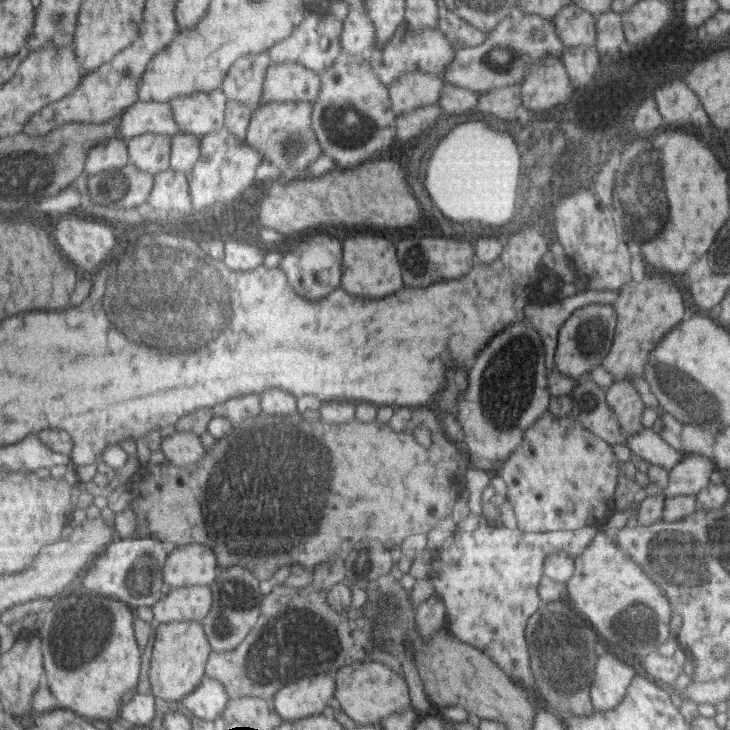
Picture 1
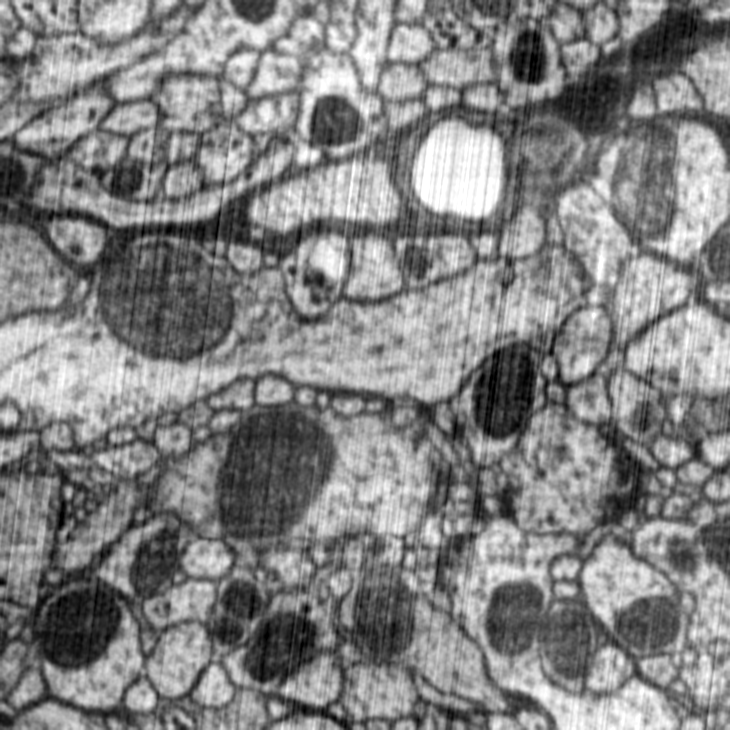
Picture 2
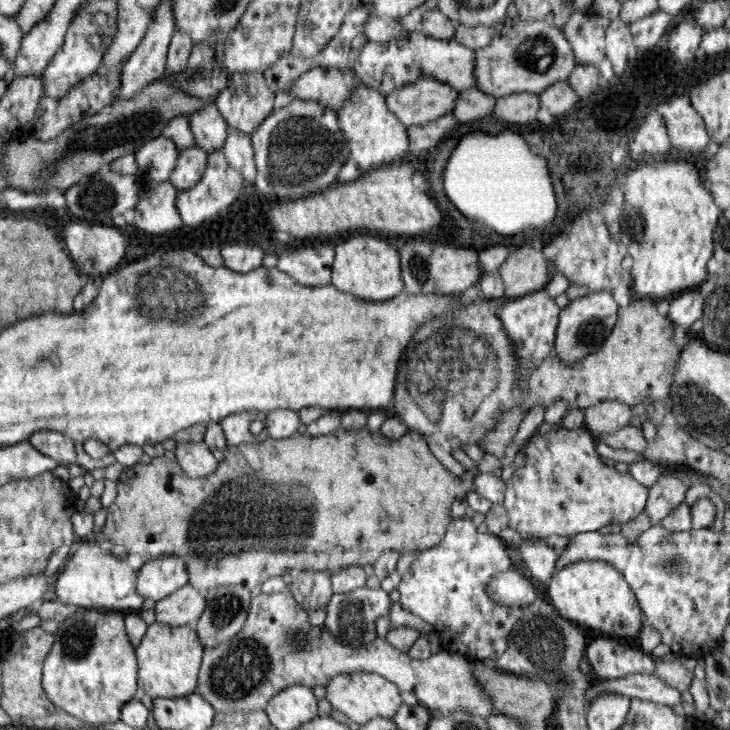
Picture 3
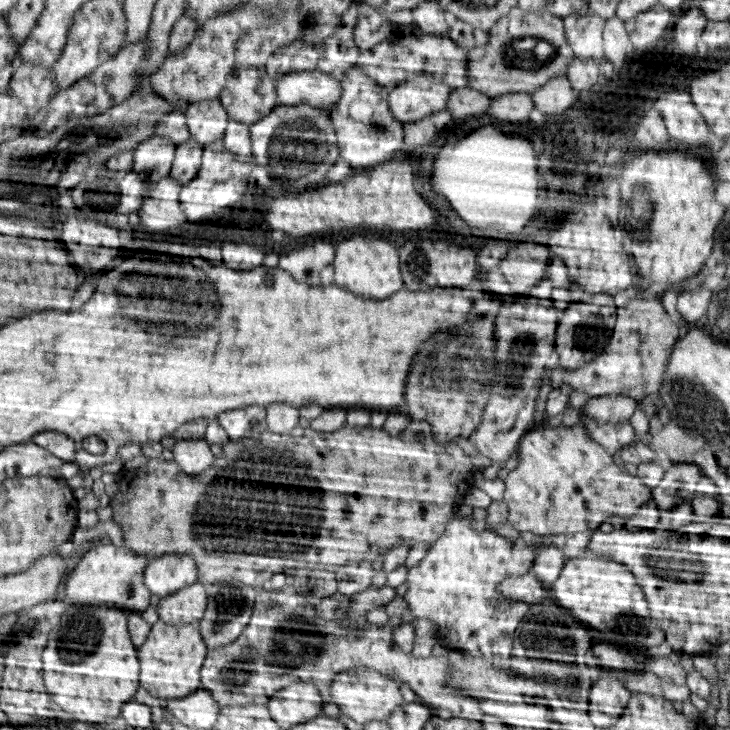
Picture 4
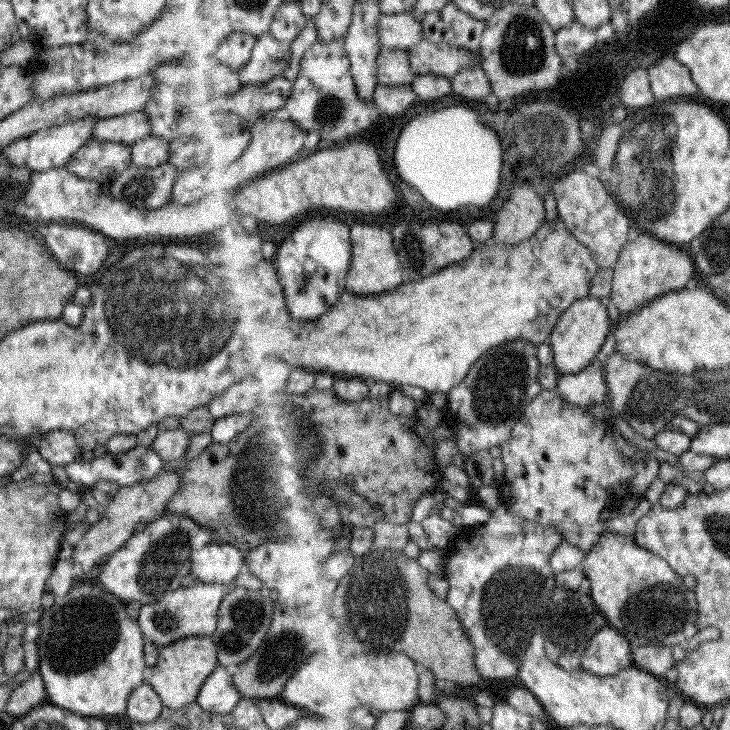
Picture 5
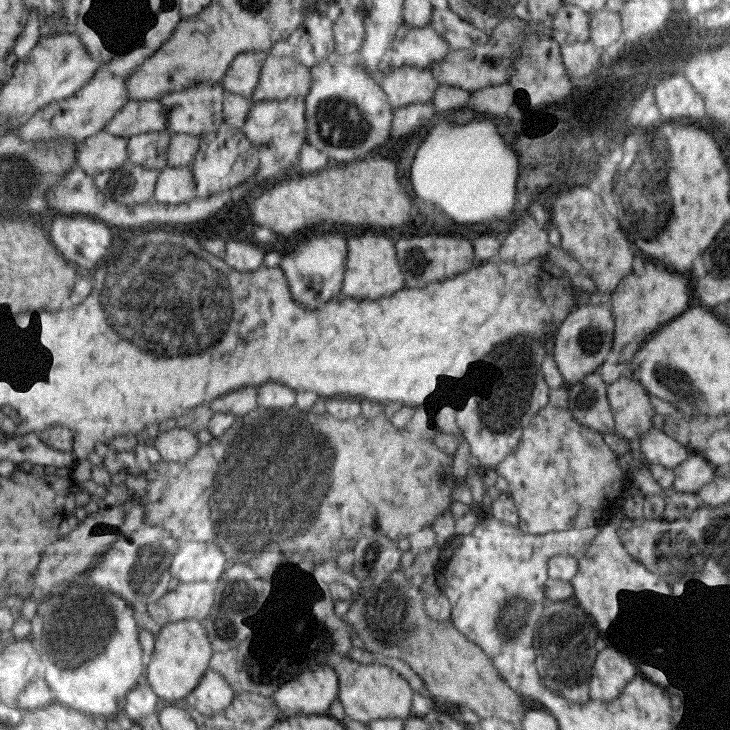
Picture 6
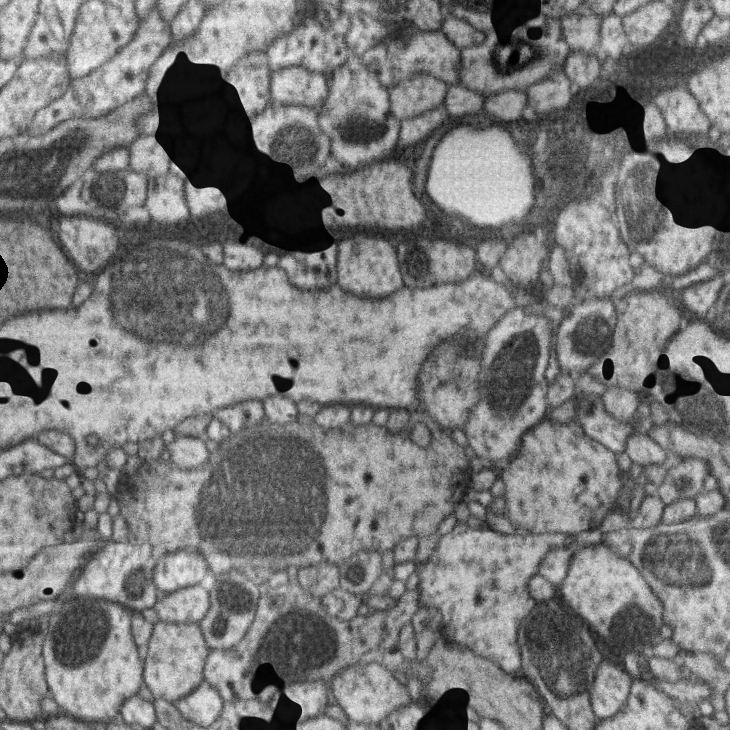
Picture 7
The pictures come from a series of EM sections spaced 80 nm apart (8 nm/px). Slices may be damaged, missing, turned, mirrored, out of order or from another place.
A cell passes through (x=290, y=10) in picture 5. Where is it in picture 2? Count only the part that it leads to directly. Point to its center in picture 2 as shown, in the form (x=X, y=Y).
(x=307, y=32)

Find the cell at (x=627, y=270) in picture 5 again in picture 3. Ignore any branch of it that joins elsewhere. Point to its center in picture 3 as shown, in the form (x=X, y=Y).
(x=457, y=378)

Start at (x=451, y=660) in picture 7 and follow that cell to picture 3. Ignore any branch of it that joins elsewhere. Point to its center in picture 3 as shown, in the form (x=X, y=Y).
(x=528, y=700)

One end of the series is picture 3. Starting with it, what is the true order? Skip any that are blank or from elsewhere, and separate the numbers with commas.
3, 4, 7, 1, 6, 2, 5

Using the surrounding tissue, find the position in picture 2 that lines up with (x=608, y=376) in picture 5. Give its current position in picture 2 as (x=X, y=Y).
(x=610, y=386)

